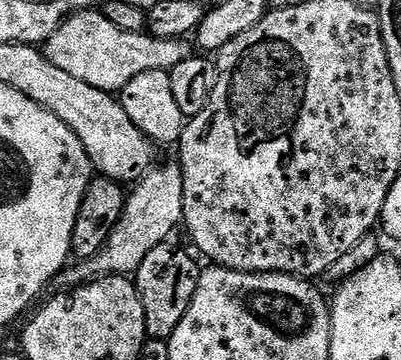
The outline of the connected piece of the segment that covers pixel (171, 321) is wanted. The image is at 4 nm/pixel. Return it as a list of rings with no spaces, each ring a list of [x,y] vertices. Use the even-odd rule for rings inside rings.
[[[166,242],[153,249],[153,253],[145,257],[145,261],[133,275],[133,282],[139,289],[141,305],[145,305],[145,325],[152,340],[170,340],[171,335],[181,325],[199,288],[201,267],[198,267],[185,252],[171,246],[170,242]]]

